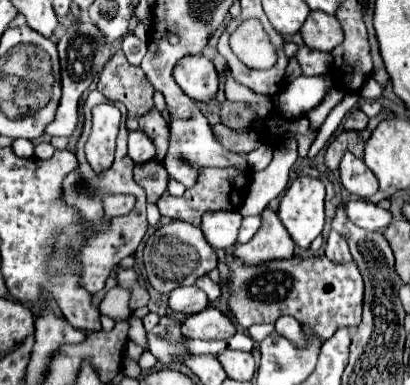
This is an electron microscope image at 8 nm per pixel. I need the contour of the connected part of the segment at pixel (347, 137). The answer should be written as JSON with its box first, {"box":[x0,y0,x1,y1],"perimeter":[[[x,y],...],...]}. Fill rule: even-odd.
{"box":[325,130,369,170],"perimeter":[[[369,130],[365,132],[341,132],[333,138],[333,142],[329,144],[327,152],[325,152],[325,164],[329,166],[329,170],[337,170],[339,162],[343,158],[345,152],[353,152],[355,156],[363,156],[363,146],[369,138]]]}

